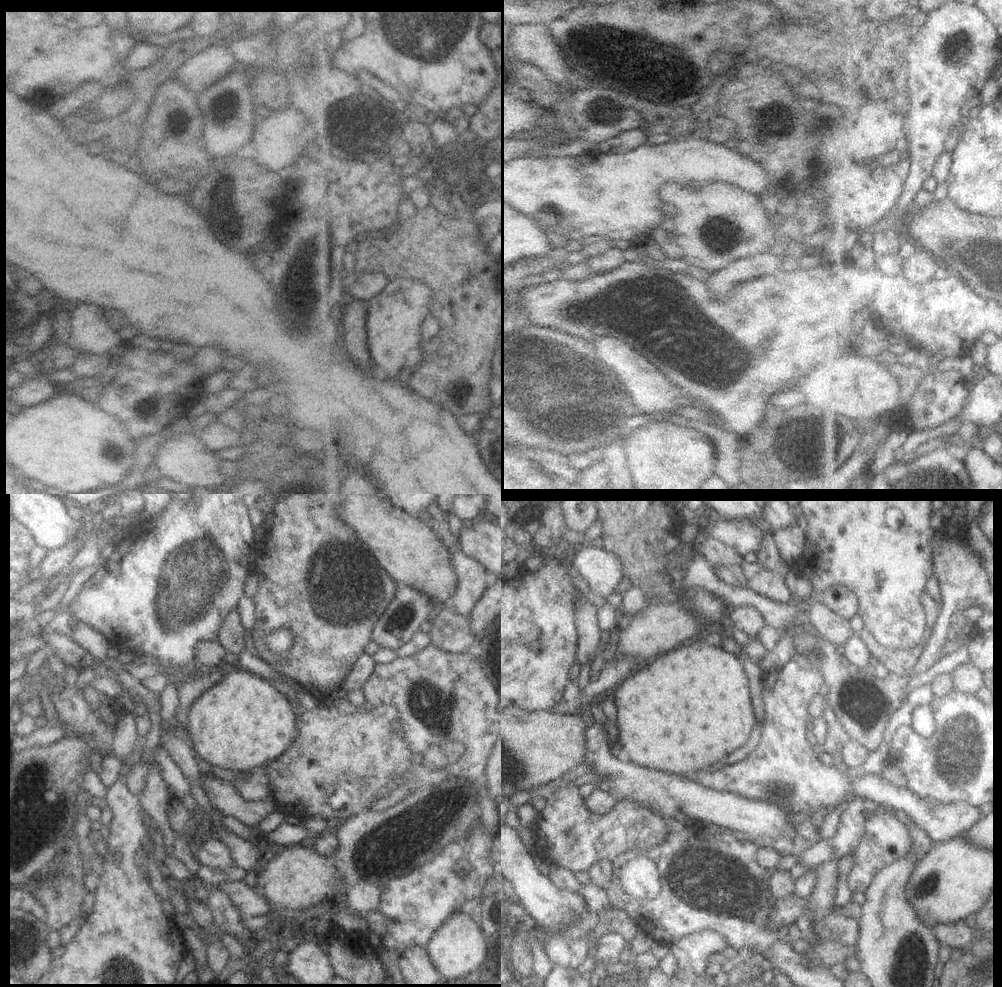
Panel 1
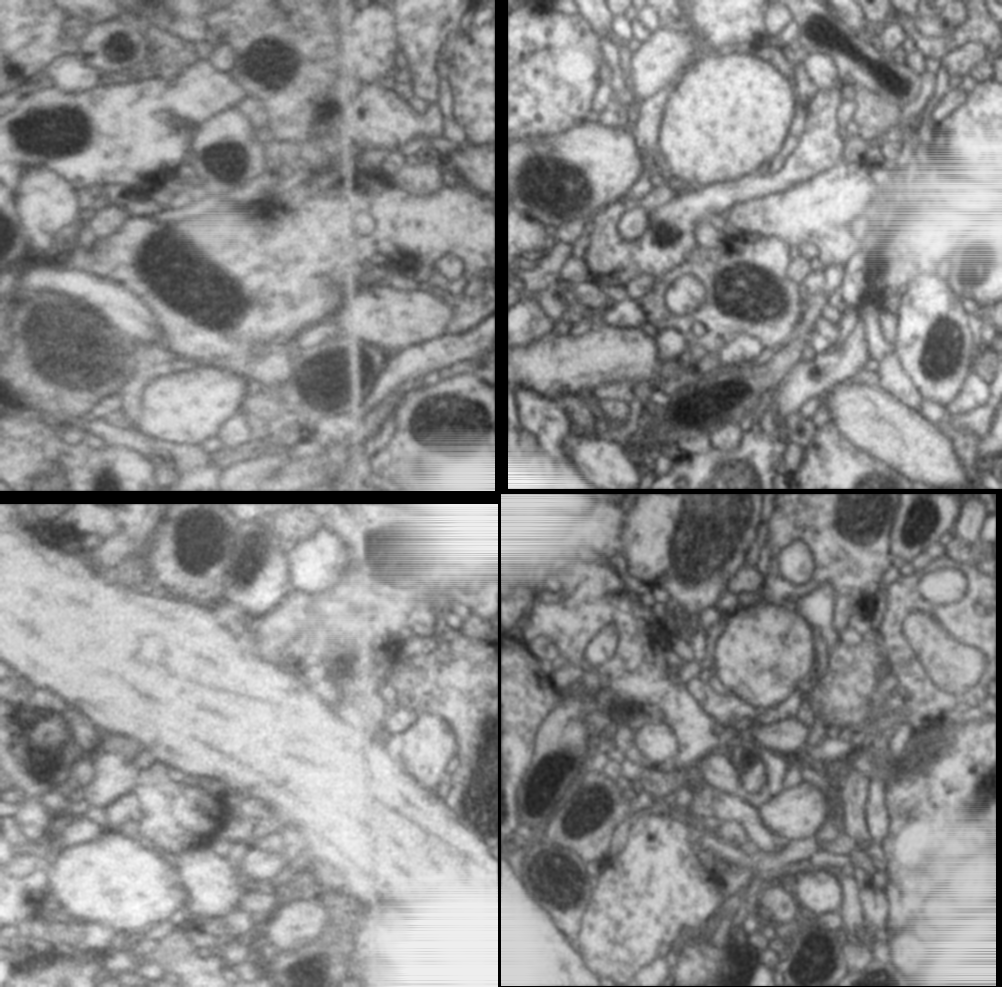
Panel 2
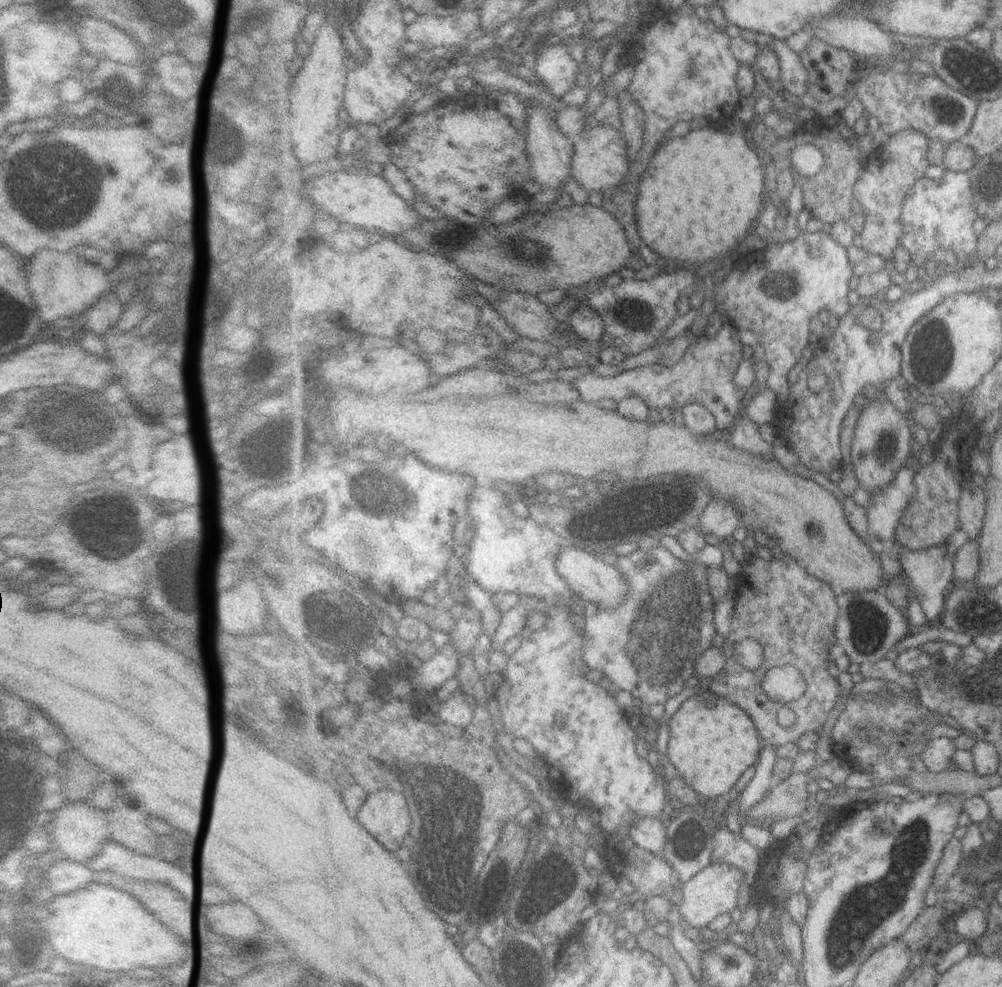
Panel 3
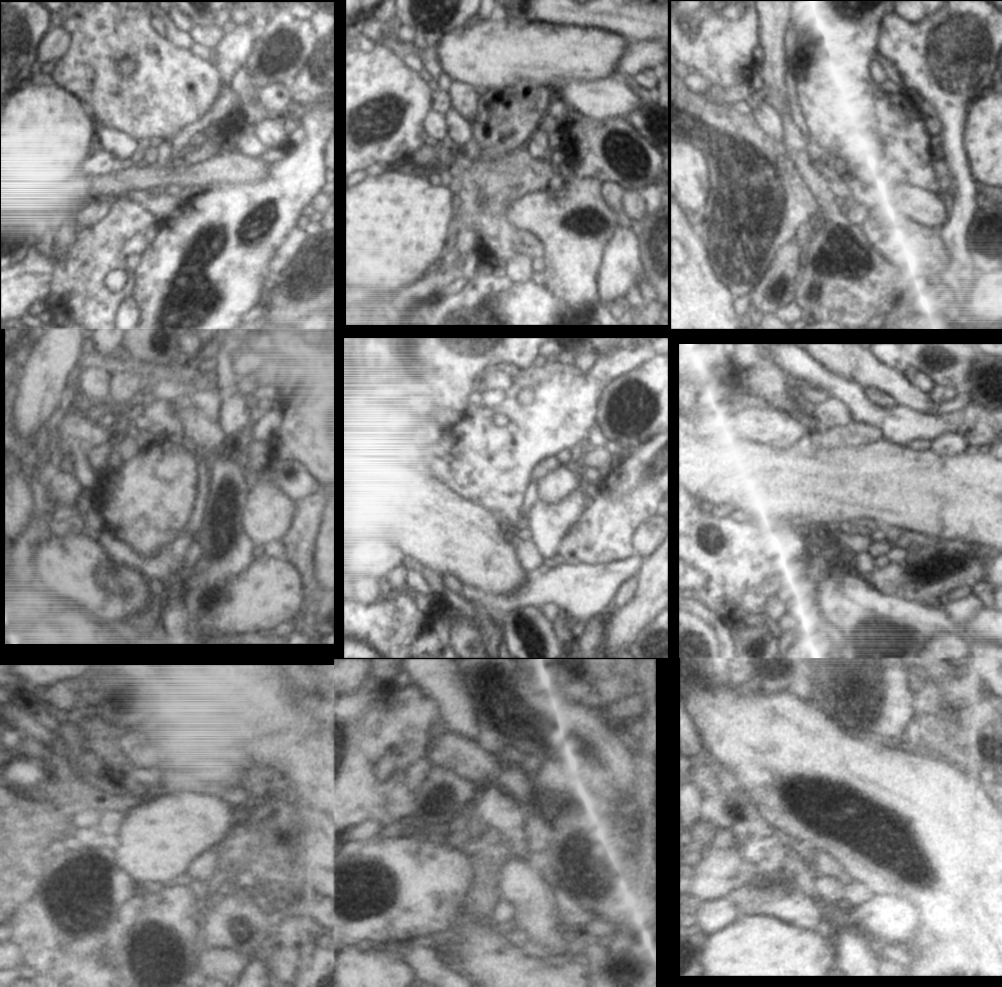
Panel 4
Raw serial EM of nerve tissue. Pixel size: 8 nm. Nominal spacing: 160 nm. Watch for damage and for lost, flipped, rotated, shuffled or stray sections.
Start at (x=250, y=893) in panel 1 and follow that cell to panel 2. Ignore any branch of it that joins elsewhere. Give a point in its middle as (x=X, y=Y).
(x=708, y=802)

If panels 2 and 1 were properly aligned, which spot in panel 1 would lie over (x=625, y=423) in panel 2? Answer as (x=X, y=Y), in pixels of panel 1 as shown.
(x=92, y=497)

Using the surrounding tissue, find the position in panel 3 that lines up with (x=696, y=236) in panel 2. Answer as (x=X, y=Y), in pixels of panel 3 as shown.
(x=668, y=322)

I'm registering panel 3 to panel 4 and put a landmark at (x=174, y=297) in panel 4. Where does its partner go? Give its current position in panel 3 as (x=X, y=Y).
(x=842, y=902)

